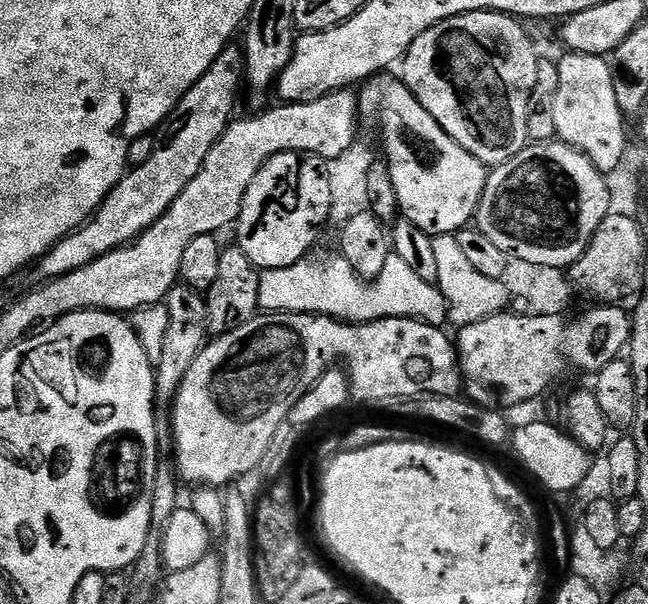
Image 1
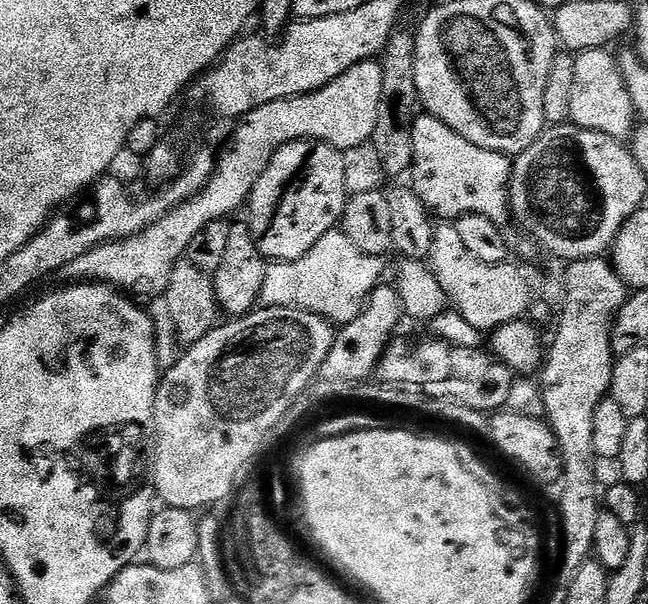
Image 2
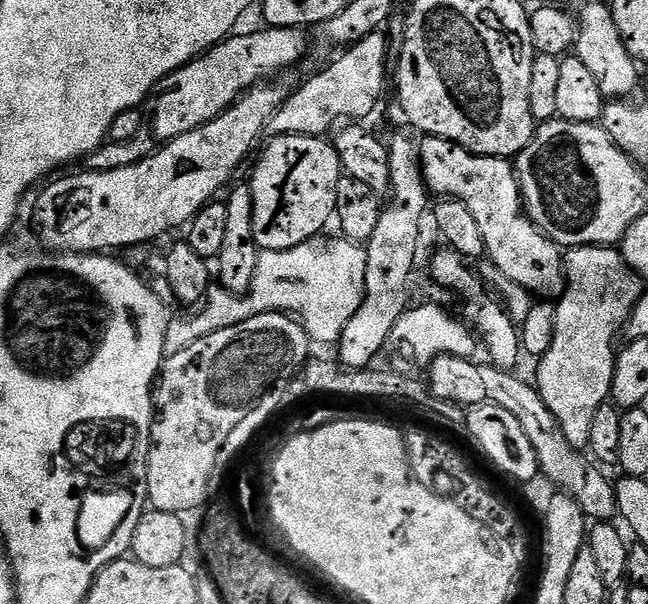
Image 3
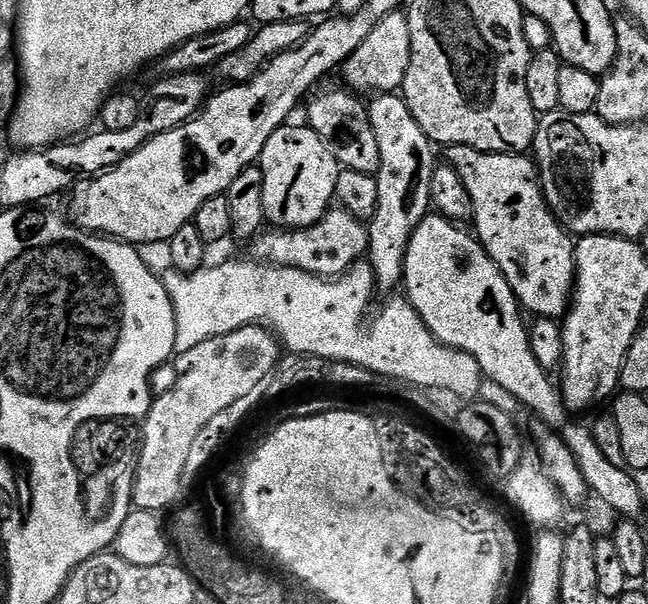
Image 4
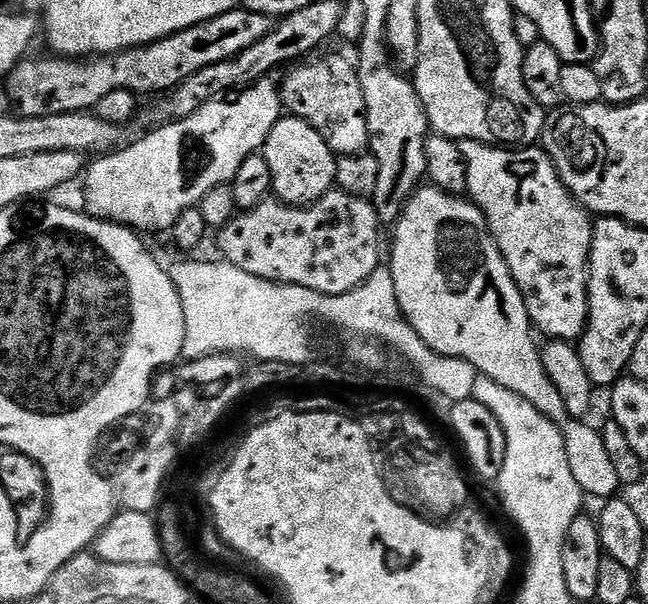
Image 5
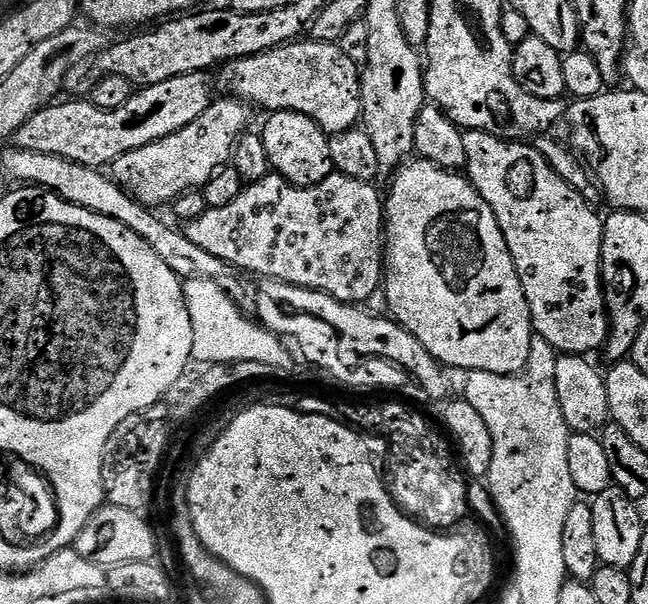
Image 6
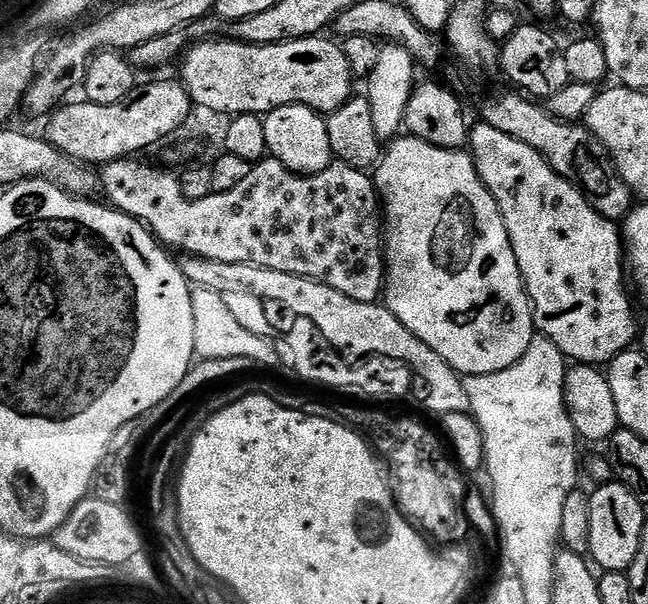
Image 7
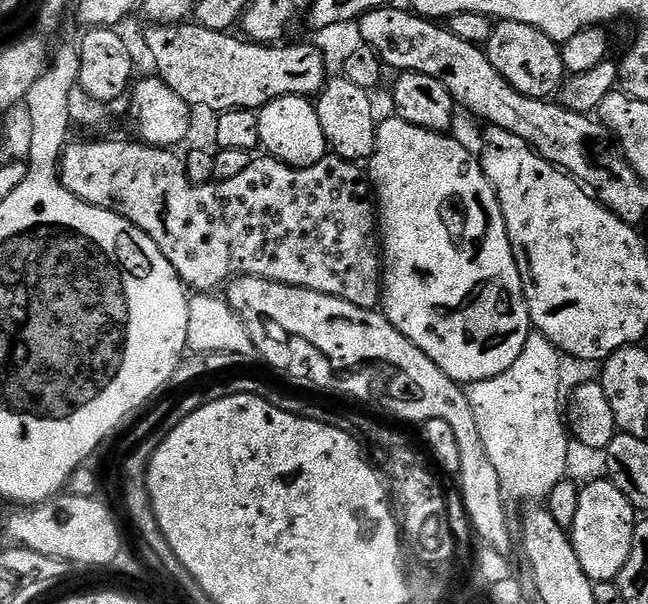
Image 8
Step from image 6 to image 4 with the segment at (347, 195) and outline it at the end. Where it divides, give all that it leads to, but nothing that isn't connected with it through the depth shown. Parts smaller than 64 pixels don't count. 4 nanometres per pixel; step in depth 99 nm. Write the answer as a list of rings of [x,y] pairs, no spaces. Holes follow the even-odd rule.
[[[336,206],[308,228],[265,231],[256,237],[254,247],[261,256],[257,256],[261,261],[277,268],[293,268],[315,276],[339,278],[365,259],[368,251],[368,230],[365,221]]]

